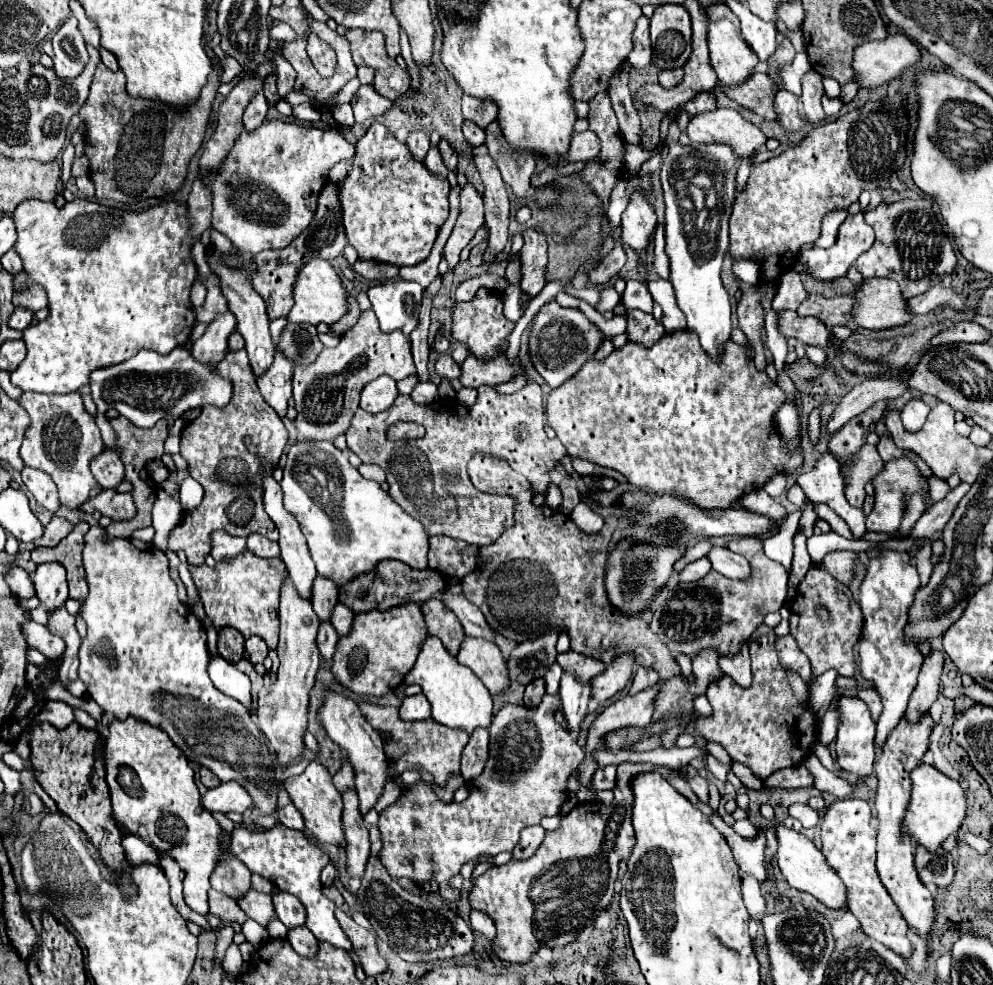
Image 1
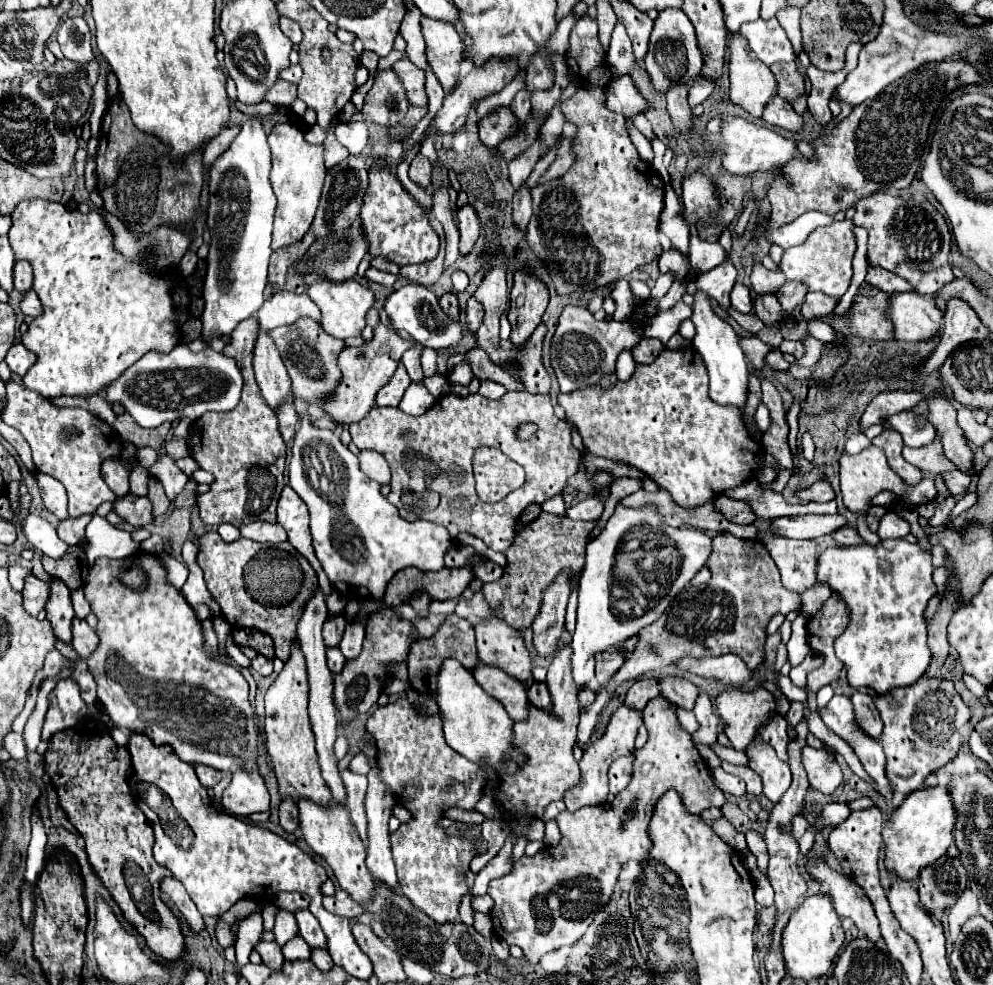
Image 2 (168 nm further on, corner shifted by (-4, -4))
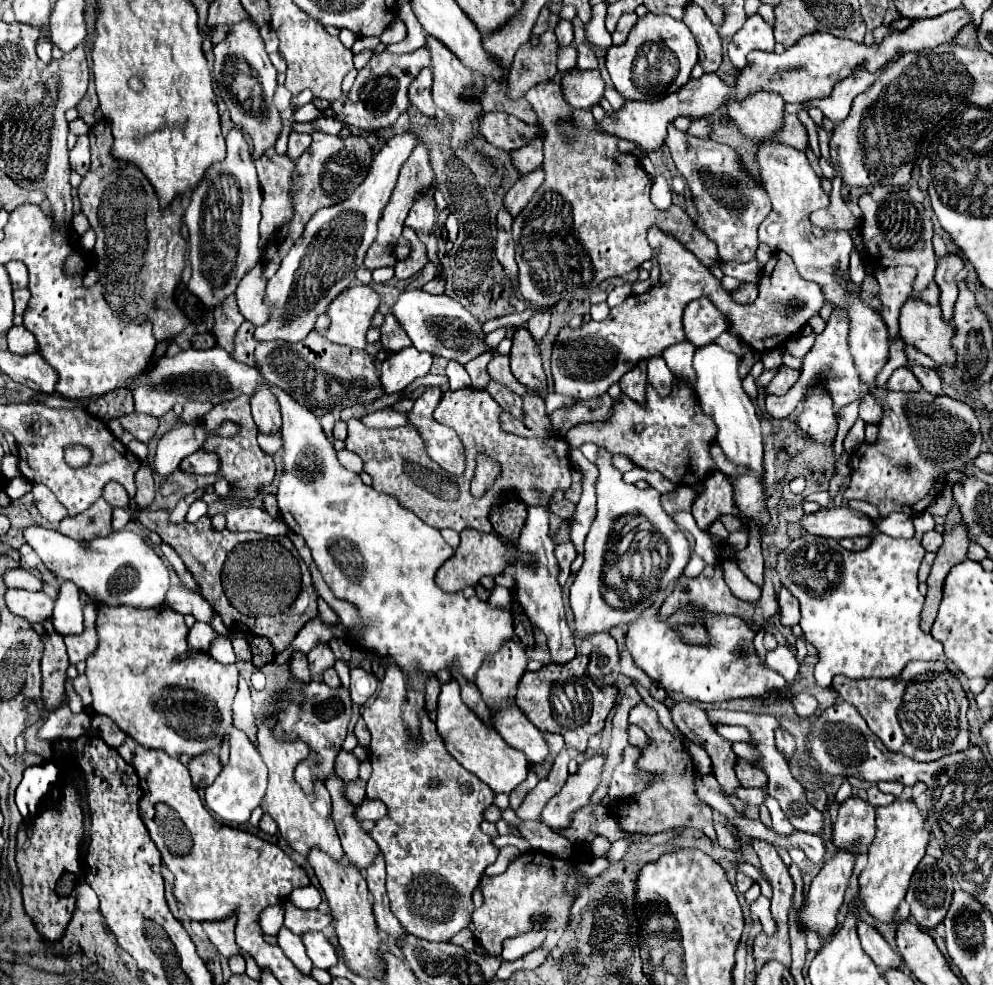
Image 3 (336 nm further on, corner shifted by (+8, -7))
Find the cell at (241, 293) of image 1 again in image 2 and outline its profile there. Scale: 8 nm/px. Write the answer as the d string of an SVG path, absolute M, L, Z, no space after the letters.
M260 330L254 348L254 372L264 400L274 412L278 412L280 404L292 394L290 376L276 346L272 344L272 338L264 330Z

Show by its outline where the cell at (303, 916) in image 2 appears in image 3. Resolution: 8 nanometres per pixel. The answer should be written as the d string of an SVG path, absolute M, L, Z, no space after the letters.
M308 931L308 933L302 935L302 941L304 941L304 947L306 947L308 957L312 959L314 967L330 969L338 961L334 947L330 945L330 941L328 941L328 937L324 933Z

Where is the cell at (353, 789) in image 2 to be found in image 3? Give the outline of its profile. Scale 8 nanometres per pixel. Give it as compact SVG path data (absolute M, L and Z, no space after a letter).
M340 751L338 757L336 757L336 763L334 763L334 771L338 773L338 777L344 781L344 783L350 783L358 777L358 759L352 755L352 753L346 753L346 751Z

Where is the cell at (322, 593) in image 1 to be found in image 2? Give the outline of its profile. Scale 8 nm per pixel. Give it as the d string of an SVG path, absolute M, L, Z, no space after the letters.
M344 616L328 618L328 620L324 622L324 630L322 630L324 646L326 646L326 648L334 648L334 646L338 646L340 640L342 640L344 628L346 628L346 618L344 618Z

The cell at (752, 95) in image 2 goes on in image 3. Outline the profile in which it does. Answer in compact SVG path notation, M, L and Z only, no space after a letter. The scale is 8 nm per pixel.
M756 91L742 101L726 103L728 115L734 119L738 129L752 141L772 139L780 127L784 113L784 101L776 93Z

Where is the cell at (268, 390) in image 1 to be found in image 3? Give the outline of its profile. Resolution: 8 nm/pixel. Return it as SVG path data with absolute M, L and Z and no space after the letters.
M258 433L258 445L268 455L274 455L282 447L282 437L280 437L280 433Z

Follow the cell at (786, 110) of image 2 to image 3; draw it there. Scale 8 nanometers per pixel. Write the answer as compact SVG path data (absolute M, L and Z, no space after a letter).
M790 113L782 115L782 127L774 135L780 143L792 145L800 151L804 151L806 145L808 145L808 133L806 133L804 125L798 121L796 115L790 115Z

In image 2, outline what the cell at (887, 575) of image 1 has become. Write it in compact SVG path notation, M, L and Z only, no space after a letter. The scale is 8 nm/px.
M880 540L876 546L834 546L820 552L820 564L816 566L816 582L824 582L834 594L848 606L850 622L846 630L836 636L834 650L836 658L844 664L848 672L848 682L854 688L874 688L884 694L892 688L914 684L932 662L932 652L926 644L926 606L936 594L936 584L932 582L932 562L930 552L918 544L906 540Z

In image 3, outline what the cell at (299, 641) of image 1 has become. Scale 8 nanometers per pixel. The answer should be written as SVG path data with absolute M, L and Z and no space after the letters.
M270 703L266 709L266 717L258 727L256 739L258 739L258 753L262 757L262 761L268 767L268 789L266 795L260 803L262 811L270 813L272 819L278 823L280 835L288 841L288 845L302 853L308 855L308 851L312 847L322 847L322 851L326 851L328 855L332 855L334 859L342 859L344 851L340 847L340 839L336 835L334 823L330 819L330 795L324 787L324 783L320 779L314 781L312 793L304 793L302 787L296 783L294 779L294 769L298 763L304 761L304 757L308 757L308 745L304 745L300 739L296 741L288 741L288 739L276 739L274 737L274 727L276 727L276 713L280 711L278 703Z

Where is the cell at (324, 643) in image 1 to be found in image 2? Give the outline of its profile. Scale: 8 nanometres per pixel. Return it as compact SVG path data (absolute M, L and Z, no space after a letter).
M328 648L328 650L326 650L326 654L328 654L328 668L332 670L332 674L338 674L338 672L342 672L346 658L342 656L340 648Z

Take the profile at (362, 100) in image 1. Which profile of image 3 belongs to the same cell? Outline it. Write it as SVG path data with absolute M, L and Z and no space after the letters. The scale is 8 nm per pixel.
M424 47L414 53L406 53L406 55L390 55L386 51L380 55L374 55L368 61L368 65L358 71L352 91L346 97L344 113L346 113L348 125L366 129L366 131L380 131L380 129L394 125L394 121L410 107L410 101L406 95L410 81L424 67L430 67L428 49L424 49Z

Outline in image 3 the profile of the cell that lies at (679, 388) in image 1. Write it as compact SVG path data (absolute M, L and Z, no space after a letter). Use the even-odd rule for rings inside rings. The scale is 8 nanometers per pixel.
M674 379L672 391L666 397L658 395L658 391L648 383L646 403L638 403L626 395L620 395L620 399L614 399L610 417L606 421L578 423L566 433L566 441L570 447L594 443L612 455L618 453L628 457L640 469L662 473L674 485L690 487L702 483L708 473L716 469L710 455L716 433L718 427L710 415L700 409L694 389L684 379ZM636 425L642 425L640 433L634 429Z

